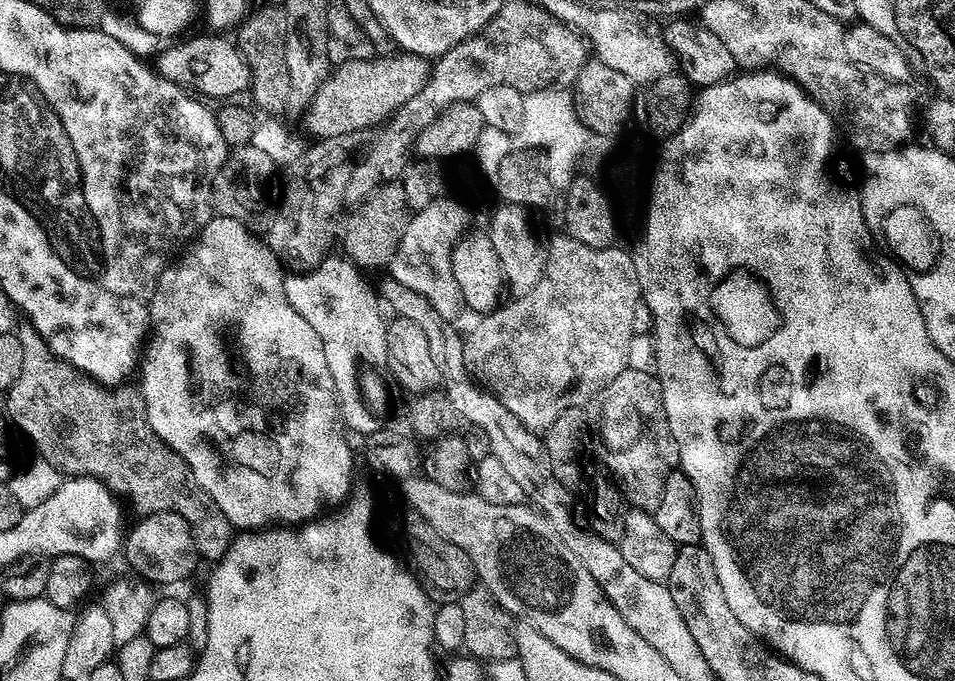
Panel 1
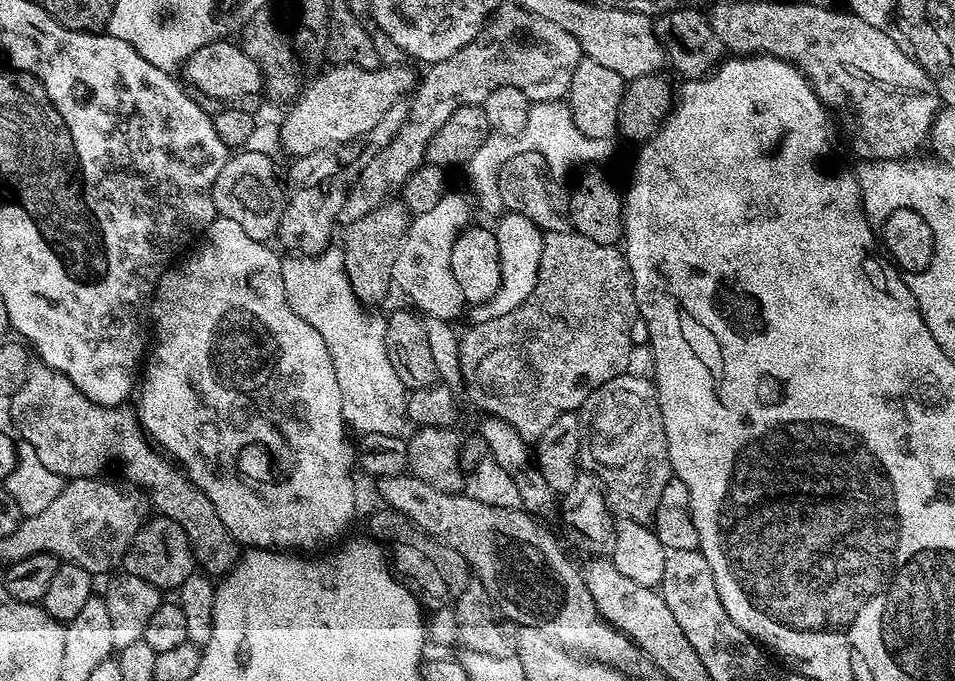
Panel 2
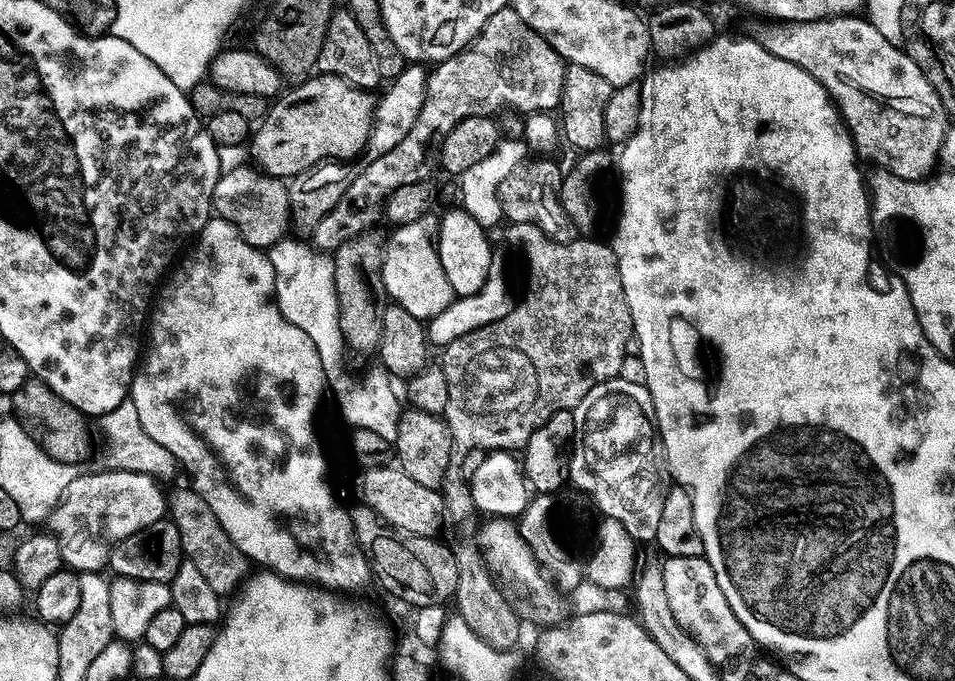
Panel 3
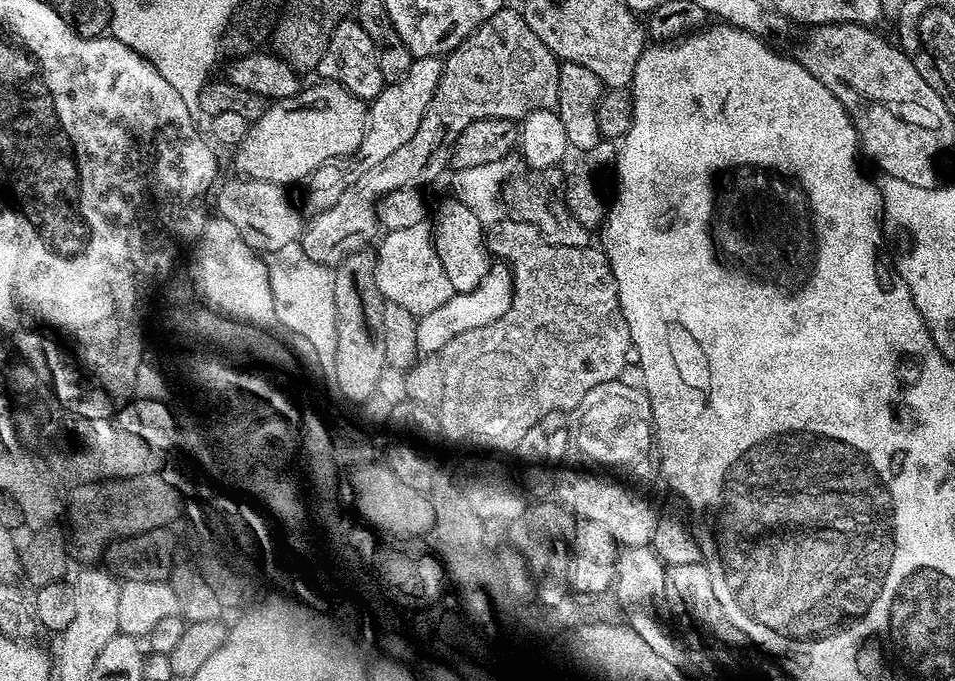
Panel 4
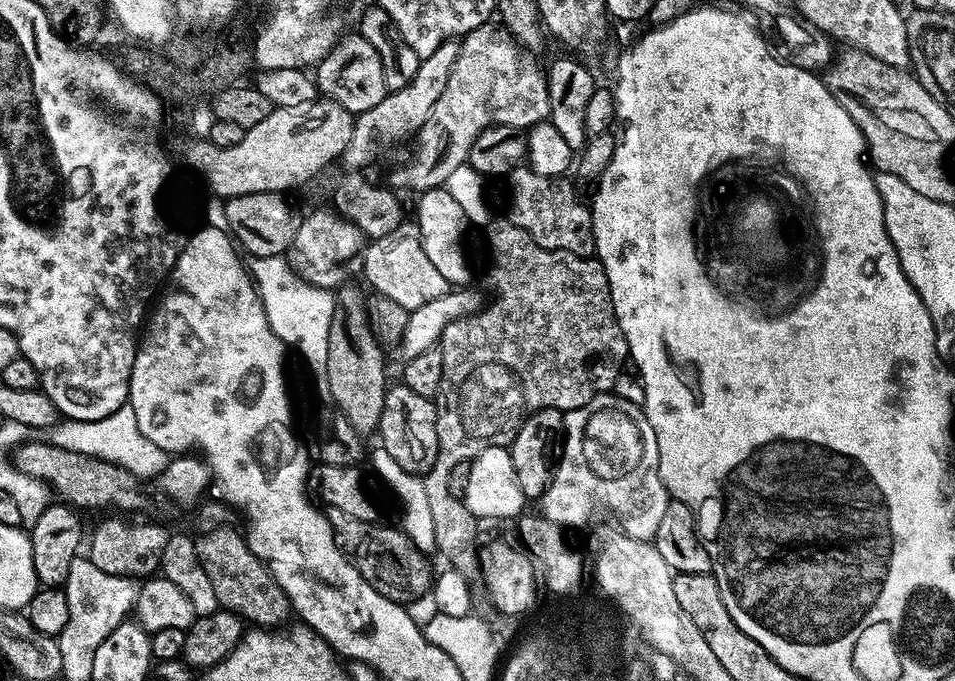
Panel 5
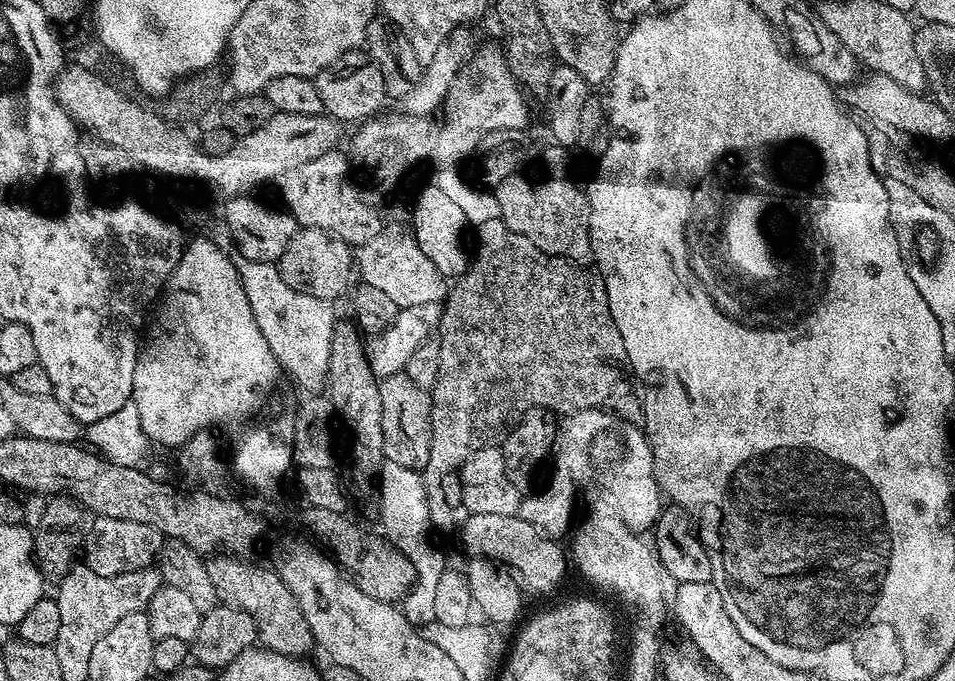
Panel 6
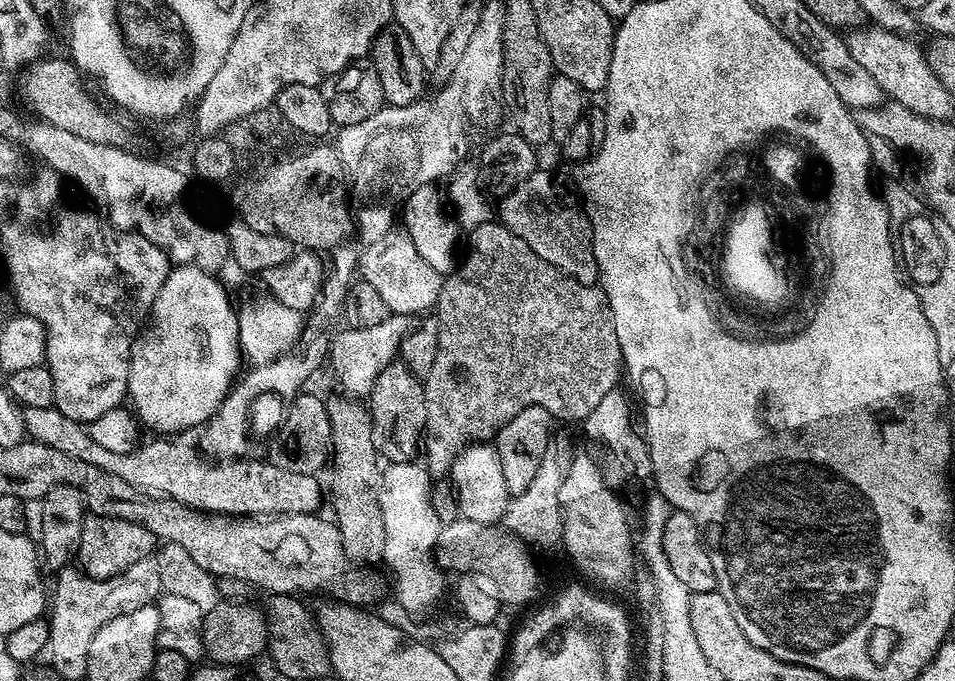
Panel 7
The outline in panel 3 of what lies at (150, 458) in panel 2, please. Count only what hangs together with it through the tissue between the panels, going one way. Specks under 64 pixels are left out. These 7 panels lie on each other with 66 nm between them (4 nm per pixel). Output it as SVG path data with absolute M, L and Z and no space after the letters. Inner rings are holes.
M30 378L17 392L11 393L11 397L12 411L16 420L25 431L34 433L46 455L58 463L66 464L83 464L89 459L87 457L89 421L50 386L37 378ZM185 486L174 489L172 494L170 492L167 497L167 511L180 531L185 557L192 560L198 570L202 570L206 583L221 598L227 597L227 592L235 593L249 575L250 562L240 553L238 546L230 542L230 534L226 534L226 530L222 530L222 522L214 518L214 510L206 506L206 502L196 493L195 488Z

